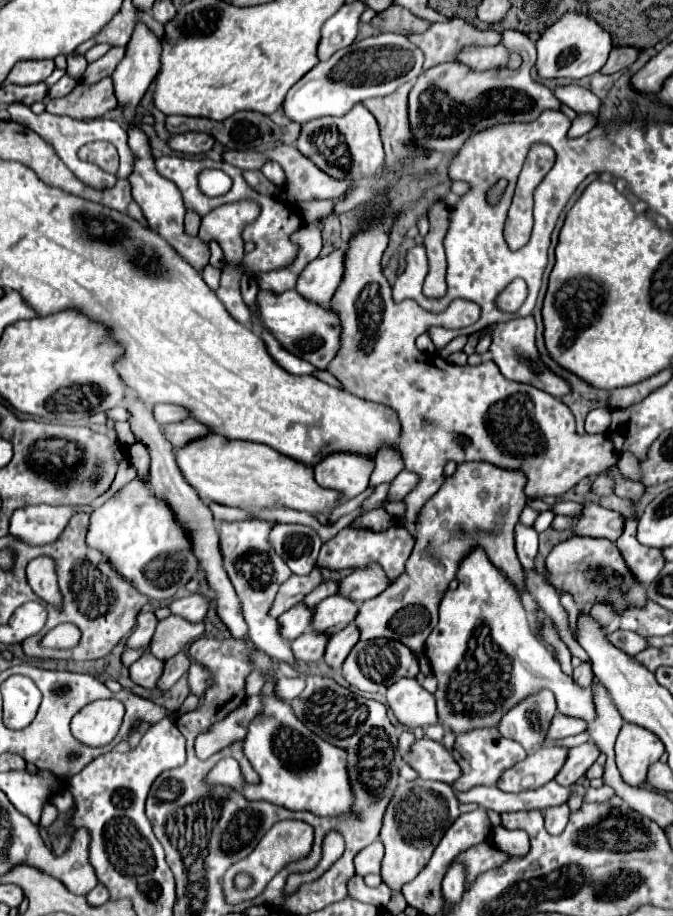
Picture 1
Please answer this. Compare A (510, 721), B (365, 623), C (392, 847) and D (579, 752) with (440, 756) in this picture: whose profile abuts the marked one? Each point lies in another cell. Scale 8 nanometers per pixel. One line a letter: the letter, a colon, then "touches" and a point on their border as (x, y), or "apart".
A: apart
B: apart
C: touches (436, 780)
D: apart

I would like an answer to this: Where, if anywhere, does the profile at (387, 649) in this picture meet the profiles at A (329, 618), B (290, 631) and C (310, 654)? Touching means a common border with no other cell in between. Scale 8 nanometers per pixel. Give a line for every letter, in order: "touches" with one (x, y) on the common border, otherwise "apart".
A: apart
B: apart
C: apart

